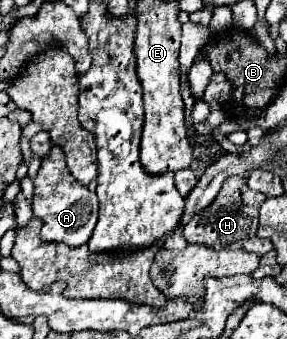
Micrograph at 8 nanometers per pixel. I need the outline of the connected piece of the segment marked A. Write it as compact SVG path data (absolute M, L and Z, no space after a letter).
M54 145L50 155L42 161L38 177L34 181L32 209L34 217L42 219L44 223L40 231L40 237L44 241L56 241L68 247L80 247L88 243L94 231L94 225L98 221L98 197L96 193L88 191L82 183L76 183L76 179L72 179L72 173L66 167L66 155L58 145Z

